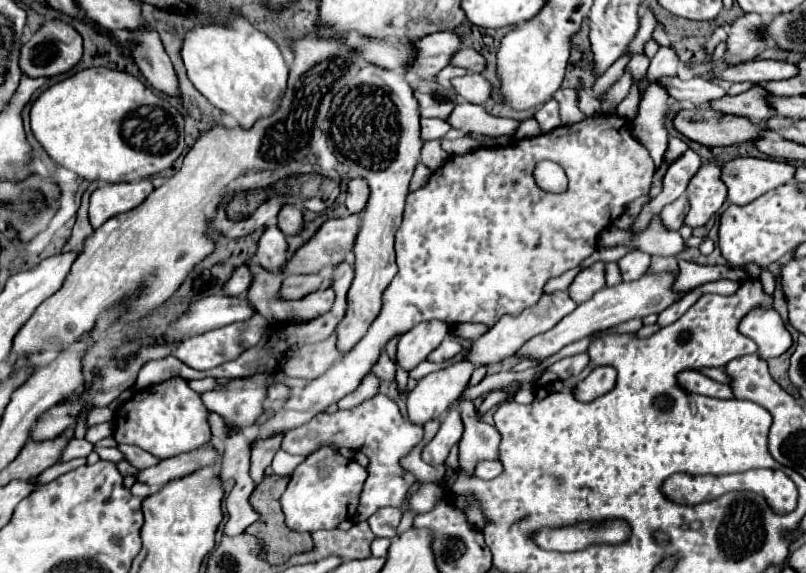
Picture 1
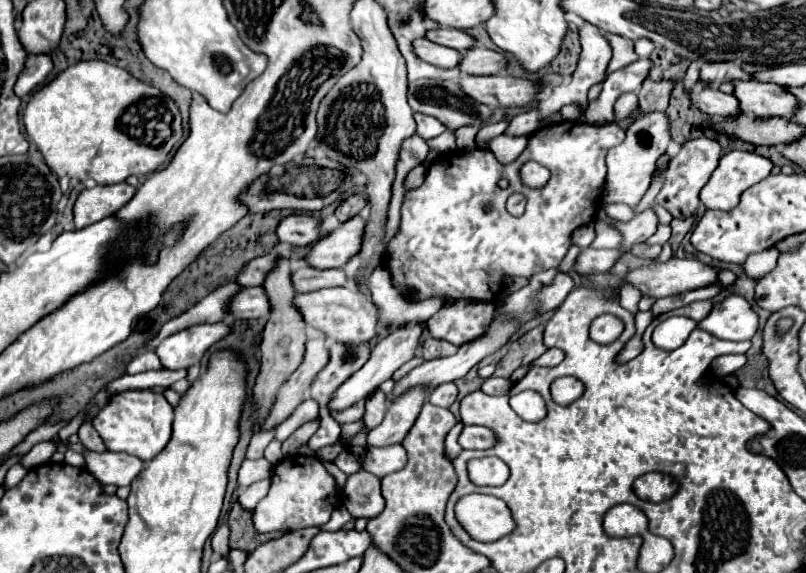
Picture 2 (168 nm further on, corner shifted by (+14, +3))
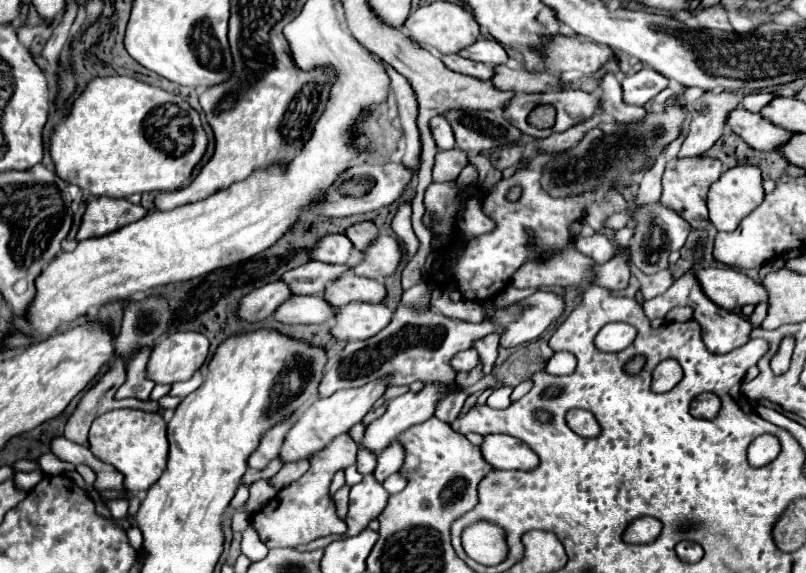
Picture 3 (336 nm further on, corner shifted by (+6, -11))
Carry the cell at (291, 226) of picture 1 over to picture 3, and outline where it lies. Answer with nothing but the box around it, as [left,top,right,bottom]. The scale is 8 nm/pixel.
[312,234,354,264]

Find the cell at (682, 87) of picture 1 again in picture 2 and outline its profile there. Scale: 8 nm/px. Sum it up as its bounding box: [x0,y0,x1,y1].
[688,88,740,120]

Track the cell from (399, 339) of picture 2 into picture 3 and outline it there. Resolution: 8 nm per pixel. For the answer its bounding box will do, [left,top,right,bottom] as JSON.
[280,380,386,464]

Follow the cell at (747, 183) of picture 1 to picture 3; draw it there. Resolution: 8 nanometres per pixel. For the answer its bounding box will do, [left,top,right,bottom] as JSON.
[708,164,764,232]

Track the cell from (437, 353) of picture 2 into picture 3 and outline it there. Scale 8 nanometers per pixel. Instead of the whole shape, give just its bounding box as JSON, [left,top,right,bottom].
[452,348,480,372]

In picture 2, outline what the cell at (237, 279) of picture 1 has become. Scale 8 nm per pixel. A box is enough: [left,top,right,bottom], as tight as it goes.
[236,250,280,288]

